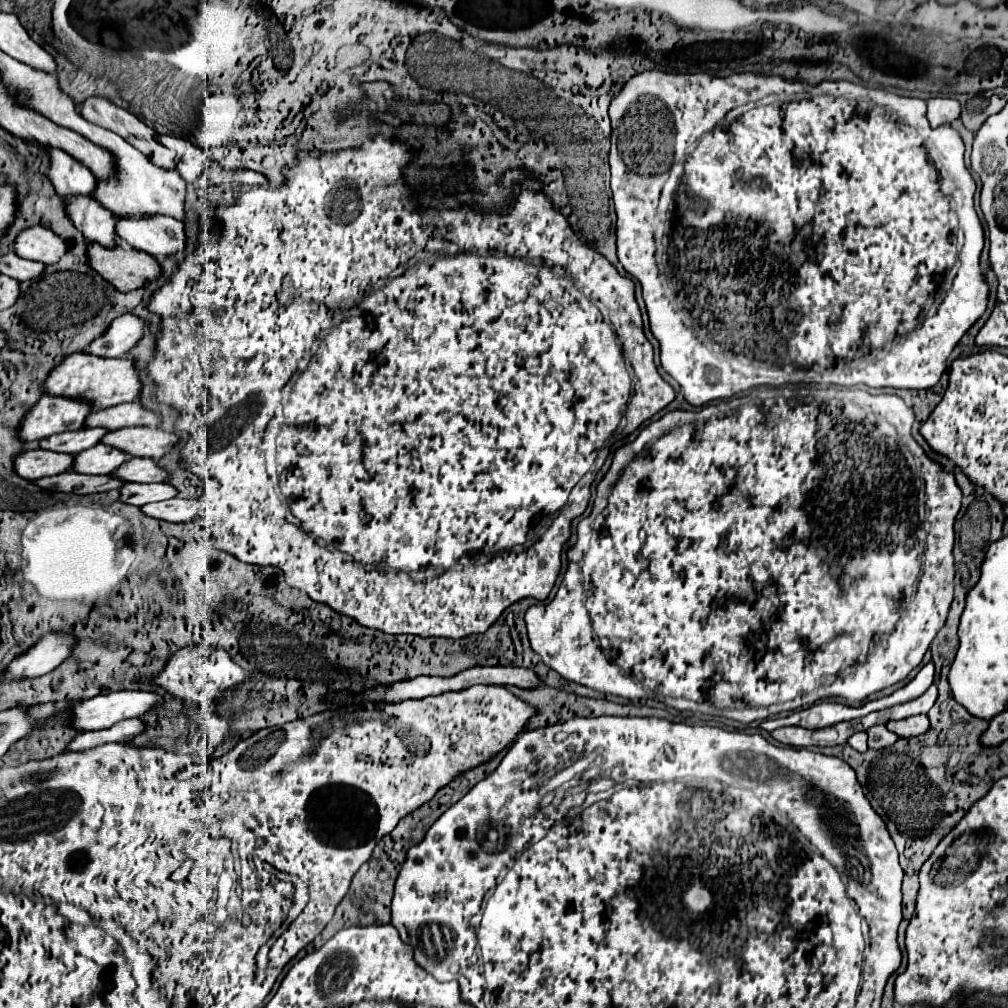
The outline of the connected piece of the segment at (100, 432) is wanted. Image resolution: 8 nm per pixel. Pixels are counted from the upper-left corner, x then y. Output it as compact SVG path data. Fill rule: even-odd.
M88 427L82 431L66 431L66 433L58 433L52 437L46 437L40 441L42 449L48 451L56 451L56 453L80 453L84 449L90 449L92 445L98 445L104 437L104 433L108 433L108 429L104 427Z

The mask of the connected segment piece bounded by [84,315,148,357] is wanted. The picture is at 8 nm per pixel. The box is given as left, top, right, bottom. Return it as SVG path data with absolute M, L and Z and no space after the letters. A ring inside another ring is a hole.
M122 315L112 325L108 331L92 341L84 351L100 357L122 357L126 355L148 331L148 323L138 317L138 315Z

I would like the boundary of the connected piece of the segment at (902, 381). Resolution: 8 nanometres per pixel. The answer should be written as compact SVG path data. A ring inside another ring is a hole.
M644 71L632 77L632 81L628 81L622 87L620 95L612 99L610 119L612 119L610 171L612 171L612 199L618 215L616 221L618 259L624 265L624 269L642 283L642 295L648 309L650 329L654 337L660 341L662 367L678 381L682 395L690 405L702 407L714 399L728 399L756 385L778 387L788 384L820 383L820 385L852 387L864 383L870 387L930 389L940 381L940 375L946 369L948 355L952 353L960 337L970 329L970 325L984 313L988 301L988 285L980 271L984 231L974 211L976 183L968 173L968 169L964 167L964 143L950 125L930 129L926 121L926 101L900 97L884 89L866 89L850 81L822 81L816 87L808 87L798 81L786 81L782 77L756 73L714 77L708 73L674 75L662 71ZM676 149L681 149L681 161L684 161L686 173L674 199L676 211L672 215L672 225L668 231L672 241L666 249L668 265L660 273L654 257L656 241L652 231L652 219L658 207L660 191L670 175L672 163L676 161L674 157ZM960 233L964 235L964 243L962 249L958 251L956 239ZM956 259L960 259L956 281L952 281L952 285L944 291L944 299L938 305L936 315L928 315L930 305L934 303L938 283L946 277ZM718 293L728 293L728 311L722 311L722 307L718 307ZM748 309L756 309L754 319L760 319L760 323L740 323L738 319L734 319L736 315L744 315L746 321ZM808 341L820 341L820 357L816 355L816 361L812 361L814 349L812 343Z

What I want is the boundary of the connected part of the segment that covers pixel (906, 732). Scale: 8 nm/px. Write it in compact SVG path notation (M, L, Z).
M916 715L916 717L908 717L908 719L902 719L902 721L890 721L886 725L892 733L896 733L898 737L918 737L918 735L924 735L928 729L930 729L930 723L928 723L928 717L926 715Z

